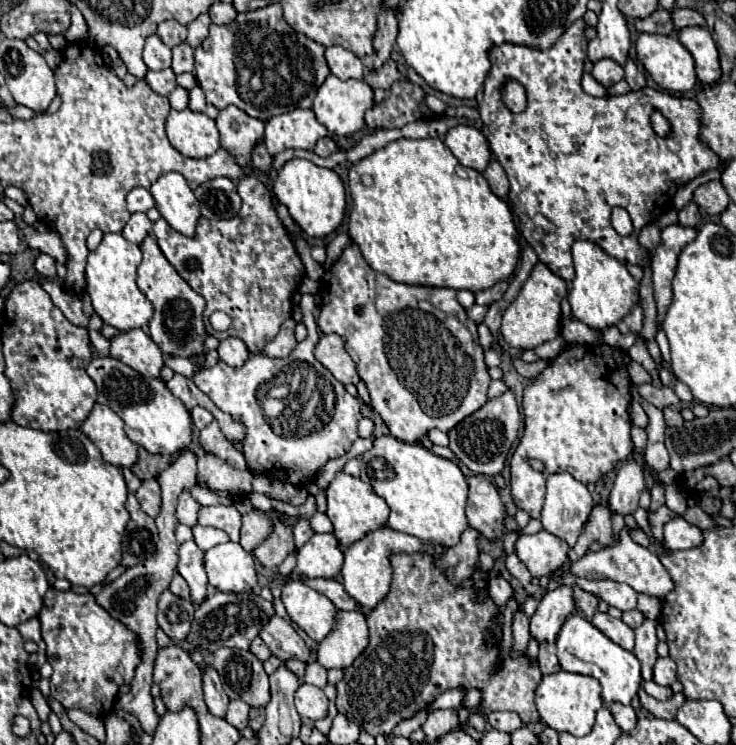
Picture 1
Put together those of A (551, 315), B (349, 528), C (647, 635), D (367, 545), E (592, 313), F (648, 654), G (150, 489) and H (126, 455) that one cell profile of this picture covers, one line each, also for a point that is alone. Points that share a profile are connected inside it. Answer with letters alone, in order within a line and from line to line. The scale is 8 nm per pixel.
A
B
C F
D
E
G
H

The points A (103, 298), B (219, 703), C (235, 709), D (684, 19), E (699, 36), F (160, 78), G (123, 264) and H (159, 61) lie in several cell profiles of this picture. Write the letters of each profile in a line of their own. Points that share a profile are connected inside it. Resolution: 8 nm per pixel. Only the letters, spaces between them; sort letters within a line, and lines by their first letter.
A G
B
C
D
E
F
H

